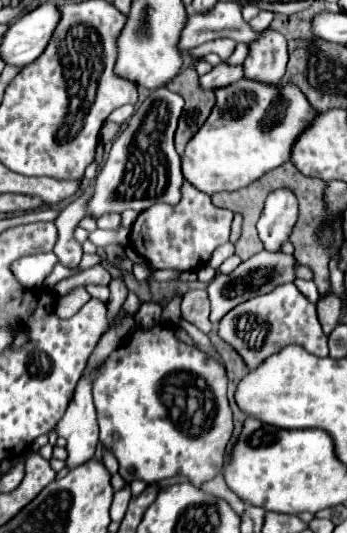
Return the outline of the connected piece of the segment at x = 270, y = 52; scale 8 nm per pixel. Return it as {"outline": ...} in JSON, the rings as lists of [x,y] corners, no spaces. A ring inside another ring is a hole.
{"outline":[[[268,30],[250,44],[250,56],[244,60],[244,76],[262,82],[280,82],[288,62],[288,44],[280,32]]]}

